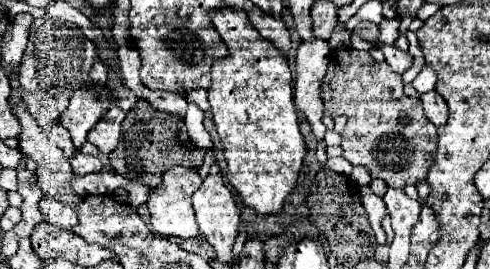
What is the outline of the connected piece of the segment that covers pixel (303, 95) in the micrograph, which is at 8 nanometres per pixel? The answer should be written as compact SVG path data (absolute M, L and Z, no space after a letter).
M312 38L312 42L302 42L296 52L294 104L308 118L318 142L322 142L324 134L326 134L326 126L322 124L320 82L326 74L330 54L332 54L332 50L330 50L328 42L318 40L318 38Z

